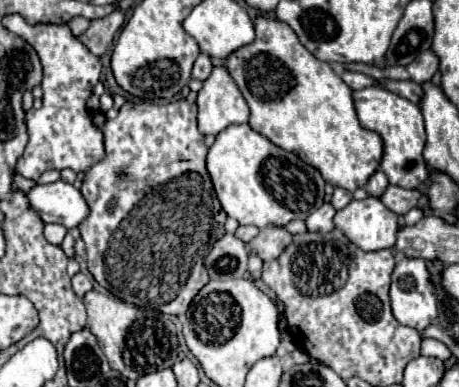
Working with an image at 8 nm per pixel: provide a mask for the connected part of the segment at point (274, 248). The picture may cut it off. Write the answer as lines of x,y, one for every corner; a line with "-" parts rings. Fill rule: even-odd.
271,225
261,229
261,233
253,241
249,241
249,249
255,251
263,261
273,261
285,251
285,247
291,241
293,241
293,235
287,229

